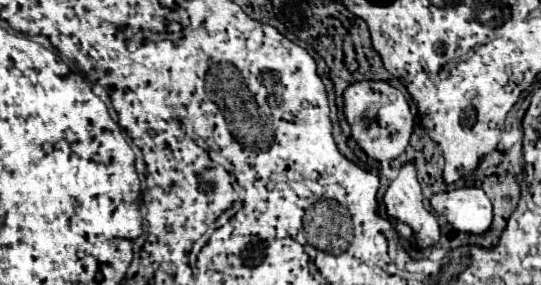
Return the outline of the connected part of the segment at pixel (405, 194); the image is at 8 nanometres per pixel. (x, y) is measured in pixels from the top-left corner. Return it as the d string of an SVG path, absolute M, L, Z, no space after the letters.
M405 164L399 176L389 184L385 192L387 214L399 222L407 222L413 228L411 242L419 248L427 248L439 240L437 218L423 208L421 186L417 182L415 164Z

